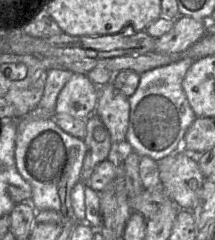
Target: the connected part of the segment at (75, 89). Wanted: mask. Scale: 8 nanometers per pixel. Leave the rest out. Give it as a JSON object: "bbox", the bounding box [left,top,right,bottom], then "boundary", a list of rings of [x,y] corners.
{"bbox":[55,73,98,119],"boundary":[[[74,73],[57,97],[55,113],[87,119],[96,109],[98,92],[86,74]]]}

